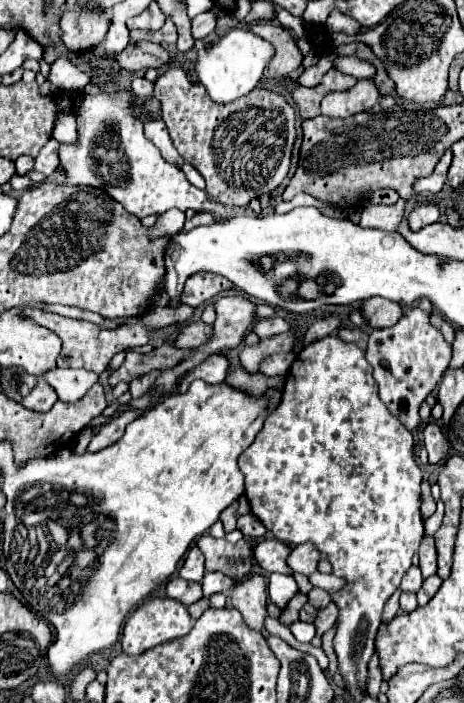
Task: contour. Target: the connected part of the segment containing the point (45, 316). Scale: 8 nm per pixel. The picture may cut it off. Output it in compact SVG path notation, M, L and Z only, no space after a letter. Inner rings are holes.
M24 308L20 314L24 314L26 318L34 320L36 324L50 328L52 332L56 332L64 346L62 346L62 354L58 358L58 368L84 368L96 374L102 374L108 366L108 362L112 360L114 354L126 350L126 348L134 348L134 346L144 346L150 342L150 336L154 330L148 330L142 322L130 322L130 324L120 324L114 330L84 322L84 320L74 320L74 318L66 318L48 310L40 310L40 308Z

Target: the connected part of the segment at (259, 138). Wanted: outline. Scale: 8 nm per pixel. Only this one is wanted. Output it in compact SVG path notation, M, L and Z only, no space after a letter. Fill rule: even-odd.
M170 66L158 80L154 96L162 102L162 120L170 132L170 138L184 158L192 164L206 180L206 194L226 206L246 206L252 198L260 198L266 192L276 190L290 168L292 144L296 138L294 128L294 110L292 106L276 92L266 88L254 88L240 100L218 104L210 100L206 88L200 82L192 82L188 72L180 66Z

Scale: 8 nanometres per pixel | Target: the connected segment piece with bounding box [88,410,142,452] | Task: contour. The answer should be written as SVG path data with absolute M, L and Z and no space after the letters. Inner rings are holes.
M128 410L124 414L120 414L118 418L112 418L108 424L104 424L92 438L92 442L88 444L88 452L98 452L102 448L108 448L110 444L116 444L126 430L126 424L132 422L134 418L138 418L142 414L142 410Z

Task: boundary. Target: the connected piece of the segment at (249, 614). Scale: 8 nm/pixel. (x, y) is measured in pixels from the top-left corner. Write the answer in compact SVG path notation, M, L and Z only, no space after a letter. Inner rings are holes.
M248 576L232 590L232 606L244 616L246 624L258 632L264 630L264 620L268 618L268 592L262 576Z

